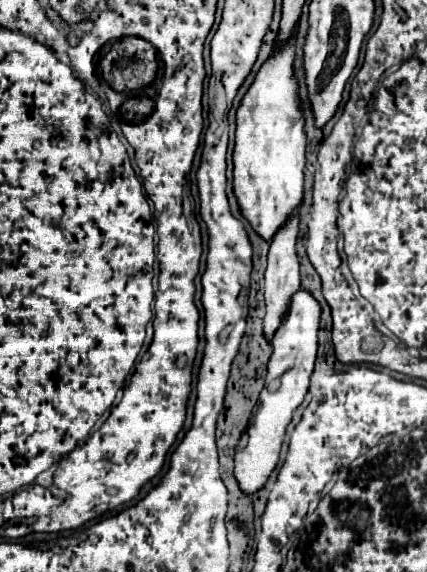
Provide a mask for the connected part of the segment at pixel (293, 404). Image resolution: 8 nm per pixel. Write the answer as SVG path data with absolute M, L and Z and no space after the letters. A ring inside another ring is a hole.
M300 290L294 294L290 312L286 322L274 334L272 342L272 358L268 362L268 376L264 390L260 392L258 404L252 410L250 424L244 432L244 438L234 454L234 476L238 480L240 490L246 496L256 494L264 488L272 470L280 460L280 448L284 440L286 426L292 420L292 412L302 404L304 394L308 390L308 380L314 370L316 350L318 350L318 320L320 320L320 304L312 298L312 294Z

